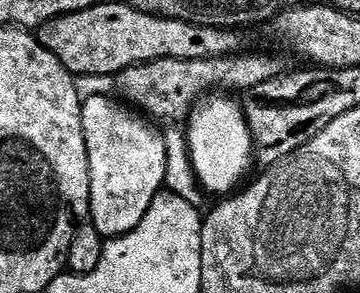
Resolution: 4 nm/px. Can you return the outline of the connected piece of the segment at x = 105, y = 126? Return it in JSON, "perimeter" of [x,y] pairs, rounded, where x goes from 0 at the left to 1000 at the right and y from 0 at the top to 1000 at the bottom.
{"perimeter":[[[239,328],[225,352],[253,584],[247,754],[294,816],[336,809],[397,761],[397,734],[408,734],[419,693],[450,655],[464,584],[456,464],[433,454],[428,430],[356,355],[325,345]]]}

